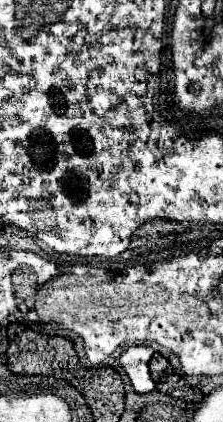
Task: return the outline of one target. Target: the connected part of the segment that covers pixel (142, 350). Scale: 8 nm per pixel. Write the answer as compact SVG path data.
M132 345L118 359L126 375L130 377L136 393L148 393L154 389L154 381L148 369L148 361L152 355L154 355L154 349L150 345Z

